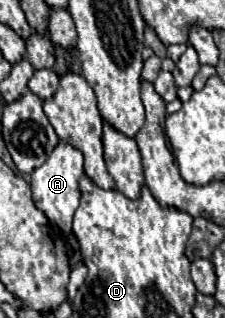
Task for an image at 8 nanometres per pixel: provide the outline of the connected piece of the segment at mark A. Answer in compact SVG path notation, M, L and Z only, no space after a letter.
M59 141L57 149L51 153L51 157L31 173L31 191L33 191L33 201L35 207L51 221L53 227L63 231L65 235L71 233L71 221L73 213L79 205L79 179L83 175L83 155L67 145L65 141Z

